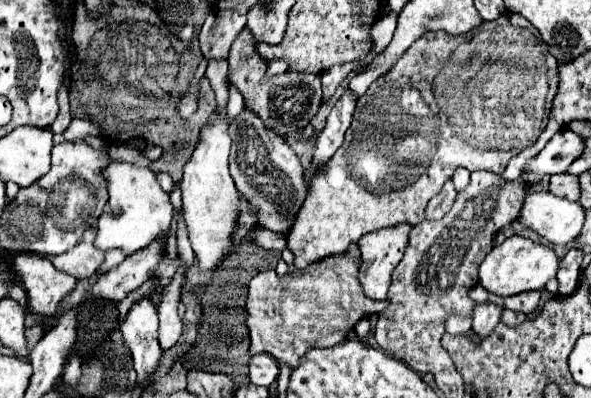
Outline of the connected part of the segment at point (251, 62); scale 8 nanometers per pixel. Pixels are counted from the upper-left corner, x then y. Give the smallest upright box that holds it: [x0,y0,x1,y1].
[228,28,322,136]

